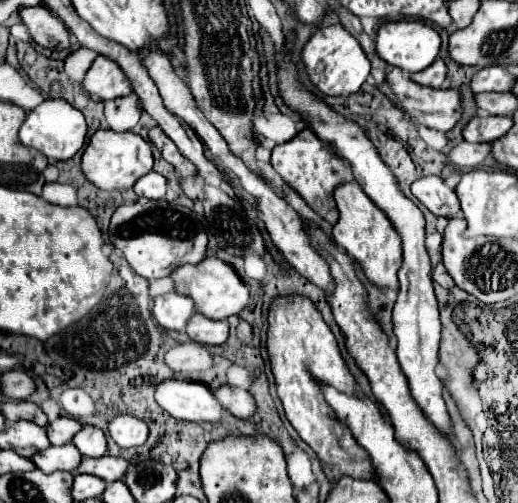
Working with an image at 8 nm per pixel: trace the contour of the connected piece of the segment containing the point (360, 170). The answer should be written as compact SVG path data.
M284 53L284 59L278 63L280 67L280 95L282 99L300 115L306 117L306 121L310 123L310 129L324 141L330 143L330 147L334 147L334 151L338 151L338 155L342 155L344 159L348 159L348 163L352 165L354 171L354 179L360 183L360 187L366 191L366 195L380 205L380 209L384 209L384 213L390 217L390 221L394 223L396 231L402 237L402 249L404 249L404 265L398 271L398 279L400 279L400 293L398 293L398 301L394 305L392 311L392 321L394 321L394 335L398 339L398 347L396 347L396 355L398 361L402 363L402 371L408 377L408 385L410 385L410 393L414 397L414 401L422 407L422 411L428 415L430 421L436 423L436 427L440 431L444 431L446 435L452 437L452 425L450 425L450 417L442 399L442 383L438 379L438 375L434 373L434 367L438 363L438 343L440 343L440 331L442 331L442 323L440 323L440 313L438 313L438 303L436 303L436 295L432 289L432 279L430 279L430 259L424 247L424 215L422 211L398 189L396 179L392 175L392 171L384 165L384 161L380 159L378 151L374 149L374 145L366 139L366 135L362 133L362 129L352 123L346 121L342 115L334 113L328 105L324 105L322 101L318 101L314 95L310 95L308 91L304 91L296 79L296 69L294 65L288 61L288 53Z

